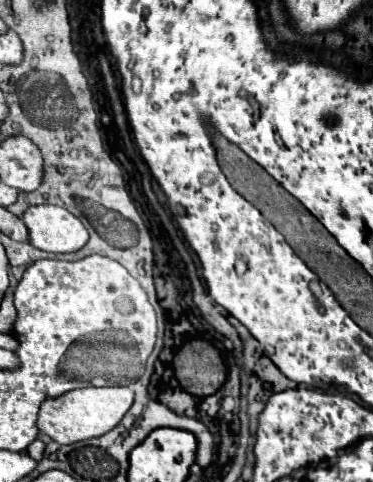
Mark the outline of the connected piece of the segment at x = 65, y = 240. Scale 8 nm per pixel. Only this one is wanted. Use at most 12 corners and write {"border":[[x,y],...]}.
{"border":[[59,205],[29,207],[29,243],[71,253],[89,241],[79,217]]}

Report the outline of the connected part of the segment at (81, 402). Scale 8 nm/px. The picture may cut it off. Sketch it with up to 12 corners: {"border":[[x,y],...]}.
{"border":[[131,387],[73,389],[39,407],[37,427],[71,445],[101,437],[133,405]]}

